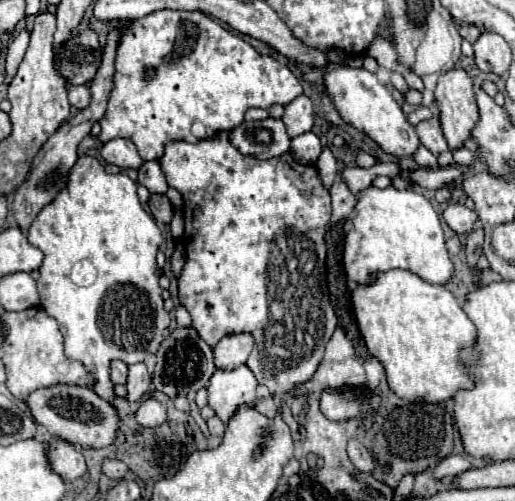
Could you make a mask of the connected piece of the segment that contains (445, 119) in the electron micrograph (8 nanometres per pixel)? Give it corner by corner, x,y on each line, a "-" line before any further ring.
462,68
444,72
436,86
436,104
440,110
440,126
450,150
464,146
478,122
478,106
472,78

